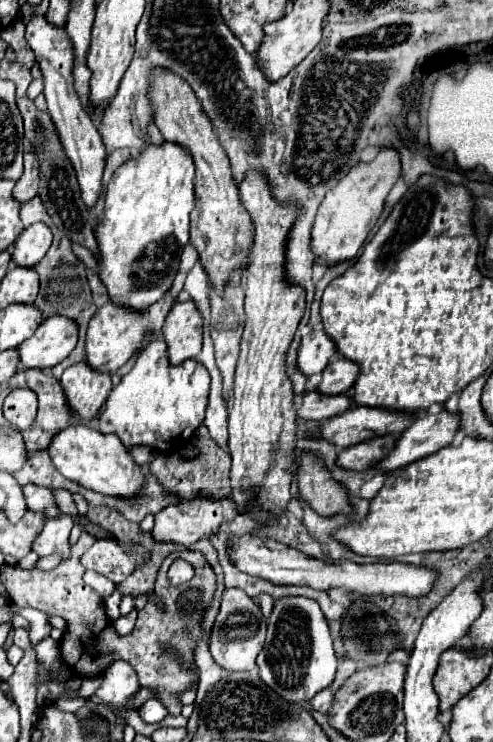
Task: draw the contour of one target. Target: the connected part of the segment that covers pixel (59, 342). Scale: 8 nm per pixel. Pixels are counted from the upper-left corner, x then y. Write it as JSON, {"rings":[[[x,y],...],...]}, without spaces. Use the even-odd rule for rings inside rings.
{"rings":[[[66,316],[46,318],[36,334],[24,340],[20,348],[20,362],[28,368],[52,368],[60,364],[78,342],[78,326]]]}

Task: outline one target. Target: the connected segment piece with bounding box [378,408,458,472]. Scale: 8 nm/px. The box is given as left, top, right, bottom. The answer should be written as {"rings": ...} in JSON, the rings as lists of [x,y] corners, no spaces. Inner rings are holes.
{"rings":[[[446,408],[436,414],[426,412],[426,416],[418,416],[418,420],[414,420],[414,424],[410,424],[410,428],[400,434],[396,448],[390,452],[390,456],[378,462],[378,468],[394,472],[418,458],[430,456],[432,452],[438,452],[440,448],[450,444],[456,432],[458,412],[448,412]]]}

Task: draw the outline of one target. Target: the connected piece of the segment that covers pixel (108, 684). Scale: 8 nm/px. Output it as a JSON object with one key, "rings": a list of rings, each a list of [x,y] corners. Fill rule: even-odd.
{"rings":[[[116,660],[106,672],[104,672],[104,682],[92,696],[92,702],[110,702],[114,706],[126,706],[128,708],[128,698],[138,690],[138,678],[134,668],[130,664]]]}

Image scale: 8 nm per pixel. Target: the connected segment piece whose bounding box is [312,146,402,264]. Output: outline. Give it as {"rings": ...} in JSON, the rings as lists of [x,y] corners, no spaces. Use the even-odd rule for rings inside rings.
{"rings":[[[380,146],[372,162],[358,162],[356,166],[352,166],[350,172],[332,190],[328,190],[324,202],[318,208],[316,222],[312,228],[314,256],[326,254],[328,264],[338,264],[342,260],[354,258],[364,240],[368,238],[370,230],[378,222],[384,210],[384,200],[400,178],[400,174],[400,152],[394,146]]]}

